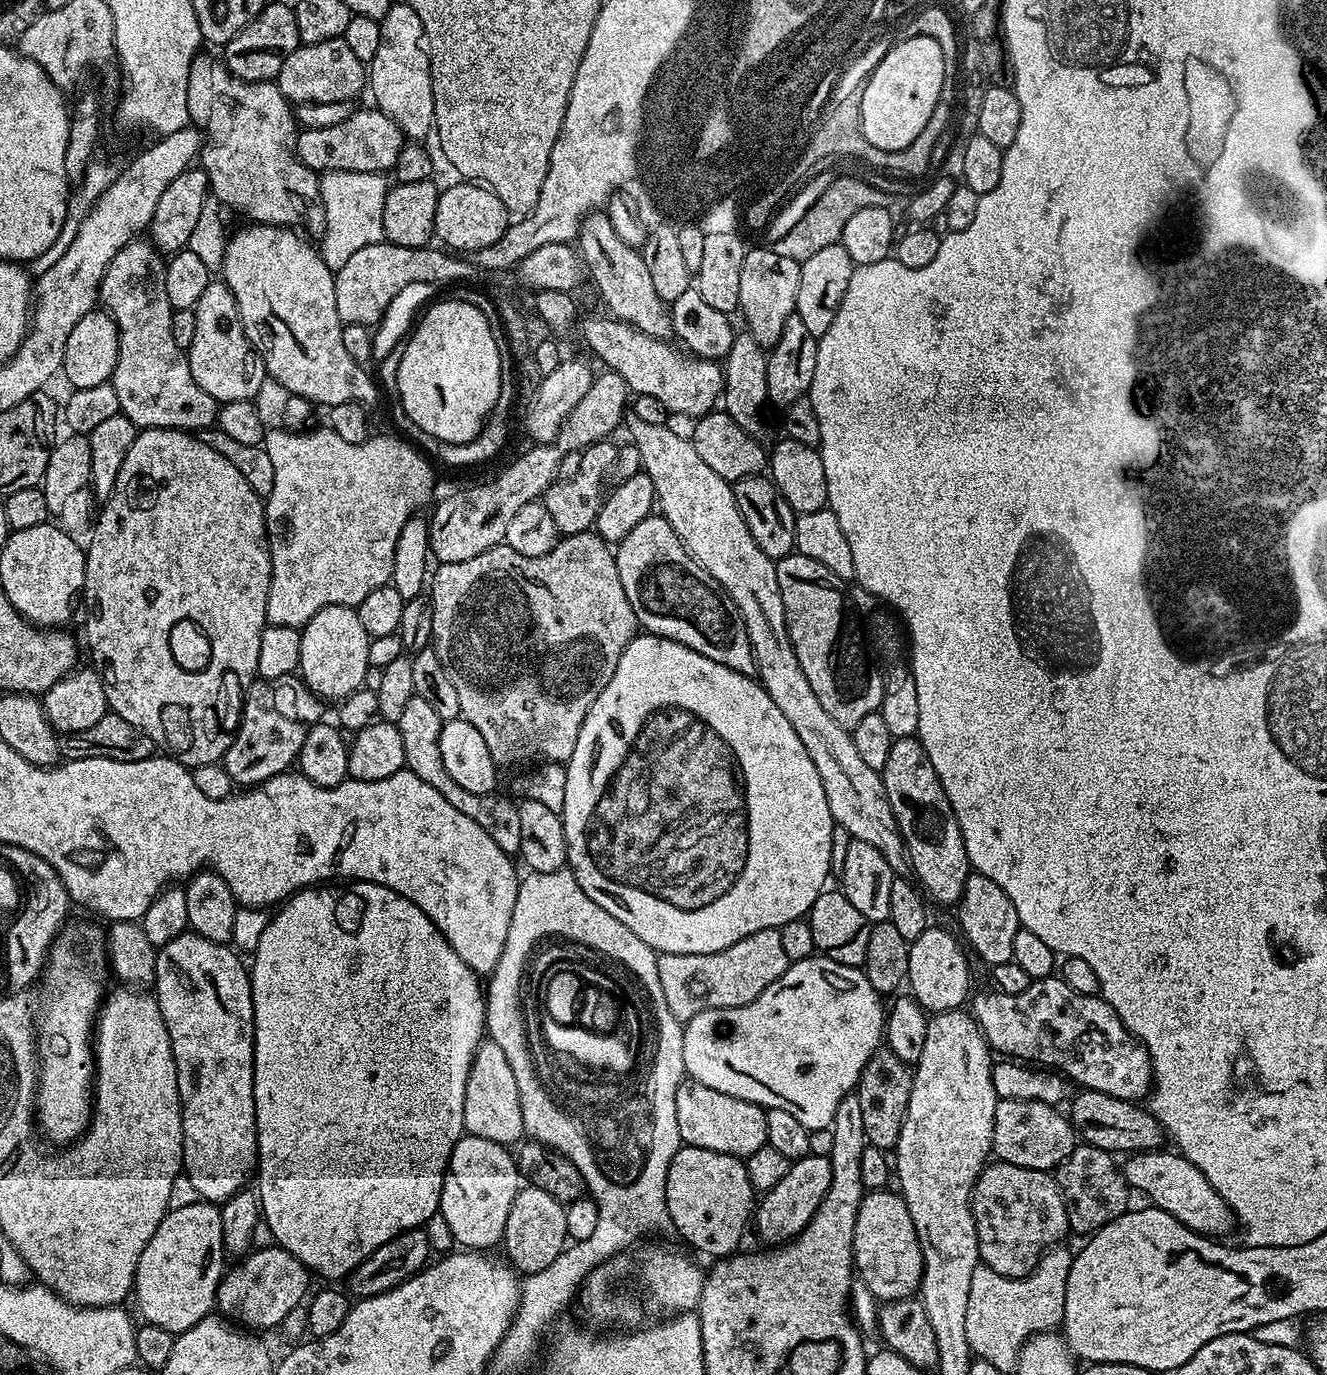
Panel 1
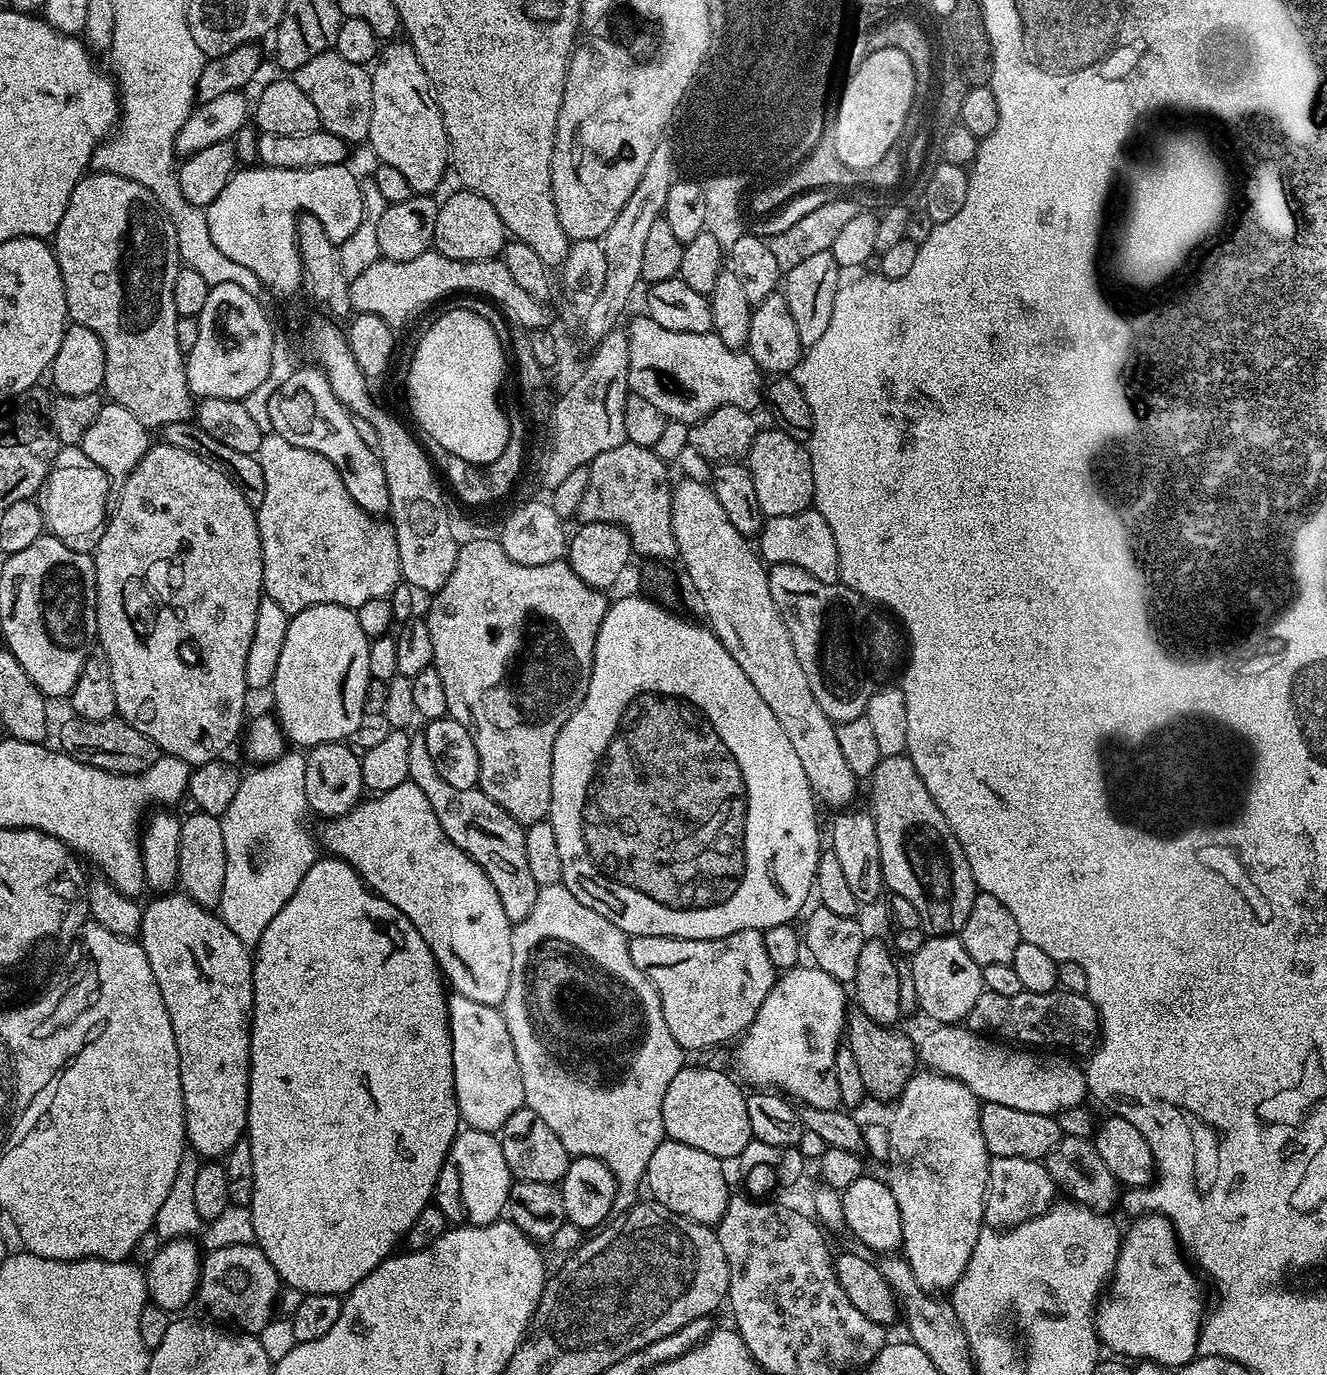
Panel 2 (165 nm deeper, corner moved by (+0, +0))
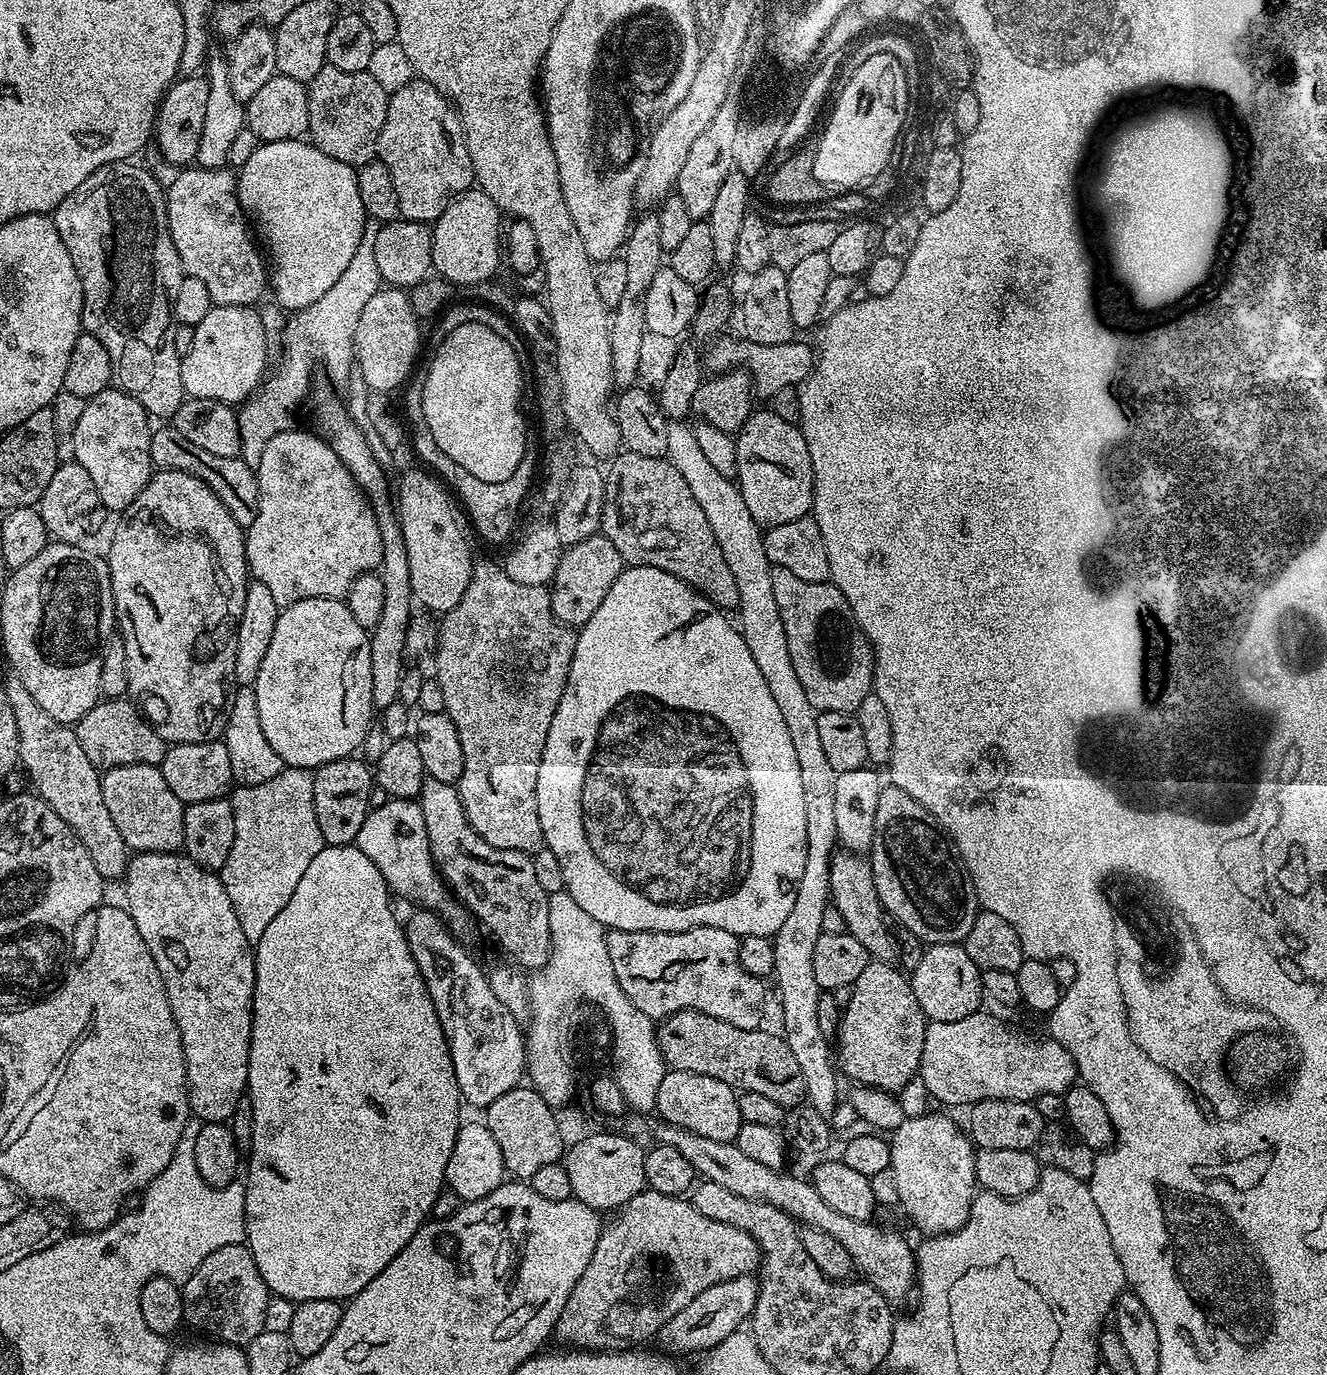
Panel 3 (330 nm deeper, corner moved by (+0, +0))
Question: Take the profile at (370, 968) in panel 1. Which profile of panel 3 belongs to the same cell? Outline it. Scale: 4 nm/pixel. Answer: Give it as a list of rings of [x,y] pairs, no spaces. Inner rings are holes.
[[[329,844],[314,857],[314,862],[310,862],[306,874],[302,874],[298,881],[298,887],[294,889],[294,895],[290,897],[290,902],[270,922],[270,927],[262,934],[262,938],[254,945],[256,953],[256,985],[254,986],[254,998],[252,999],[252,1037],[250,1038],[250,1058],[248,1059],[248,1091],[246,1097],[253,1104],[253,1144],[246,1156],[246,1176],[248,1180],[243,1181],[244,1197],[246,1198],[246,1234],[244,1239],[247,1243],[250,1254],[254,1258],[254,1266],[258,1266],[258,1274],[262,1274],[262,1282],[266,1282],[269,1293],[273,1297],[281,1296],[284,1300],[299,1302],[301,1300],[313,1300],[314,1298],[326,1298],[327,1300],[339,1300],[347,1302],[353,1296],[357,1296],[367,1284],[374,1282],[386,1266],[395,1256],[403,1250],[406,1242],[414,1238],[414,1234],[432,1216],[434,1198],[438,1198],[440,1192],[445,1191],[446,1162],[450,1162],[450,1154],[454,1150],[454,1142],[458,1138],[458,1130],[462,1123],[460,1117],[460,1104],[462,1097],[458,1078],[454,1074],[454,1062],[452,1061],[452,1051],[448,1045],[448,1033],[445,1032],[438,1014],[434,1010],[434,1002],[430,1002],[430,994],[426,990],[426,982],[418,970],[418,962],[414,962],[414,954],[410,954],[410,946],[404,937],[404,924],[396,921],[396,916],[392,913],[393,897],[388,891],[388,884],[382,878],[382,870],[362,854],[362,850],[351,844]]]

